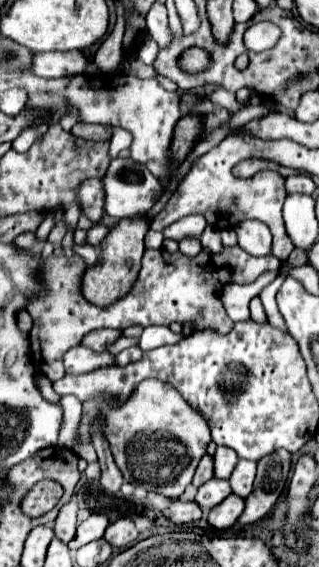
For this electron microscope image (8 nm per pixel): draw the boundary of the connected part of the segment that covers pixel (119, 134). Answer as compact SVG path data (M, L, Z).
M114 129L114 135L110 139L110 159L114 159L122 149L128 149L132 143L132 135L124 129Z

